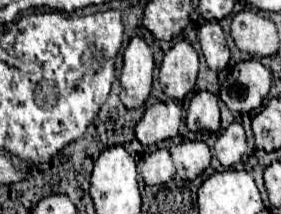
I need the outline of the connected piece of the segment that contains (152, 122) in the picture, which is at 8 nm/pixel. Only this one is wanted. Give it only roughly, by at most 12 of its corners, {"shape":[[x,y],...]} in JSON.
{"shape":[[177,103],[151,105],[137,123],[141,145],[173,139],[181,125]]}

